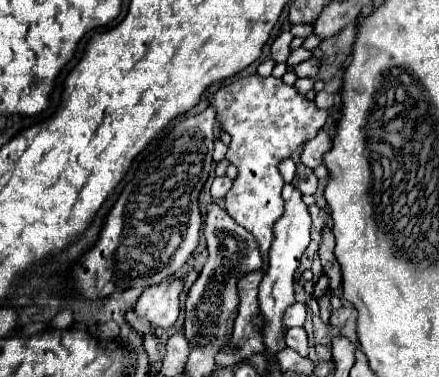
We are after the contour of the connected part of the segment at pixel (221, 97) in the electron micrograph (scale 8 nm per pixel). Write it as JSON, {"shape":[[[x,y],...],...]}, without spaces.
{"shape":[[[258,75],[222,87],[210,97],[210,105],[216,107],[216,119],[232,137],[226,159],[238,167],[238,177],[226,195],[226,211],[256,237],[260,251],[266,255],[274,241],[274,223],[284,213],[284,179],[278,173],[278,163],[290,157],[308,137],[314,137],[330,111],[316,109],[314,101],[284,85],[282,79]]]}

